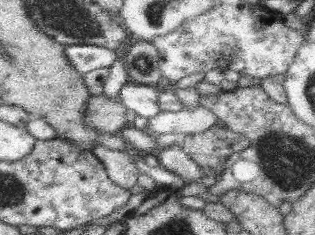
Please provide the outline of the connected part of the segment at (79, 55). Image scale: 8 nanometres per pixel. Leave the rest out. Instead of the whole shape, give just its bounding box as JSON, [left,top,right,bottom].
[68,45,118,73]

